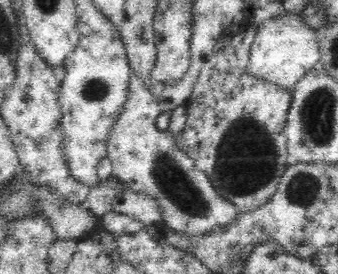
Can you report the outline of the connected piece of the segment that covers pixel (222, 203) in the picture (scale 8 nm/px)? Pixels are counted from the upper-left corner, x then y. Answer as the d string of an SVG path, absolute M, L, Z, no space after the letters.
M148 71L139 77L131 73L128 100L107 140L107 157L112 163L112 174L126 189L153 196L163 212L163 224L174 232L190 238L204 237L216 226L230 224L239 211L235 204L218 194L208 175L195 167L194 159L174 145L173 132L156 129L154 124L161 112L156 96L150 91L152 85Z

